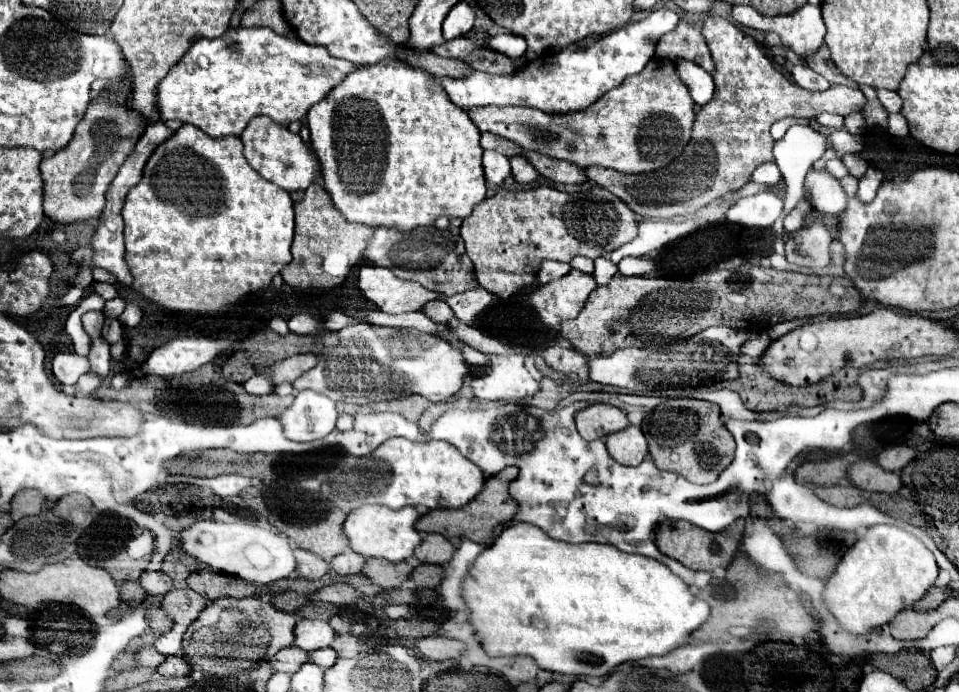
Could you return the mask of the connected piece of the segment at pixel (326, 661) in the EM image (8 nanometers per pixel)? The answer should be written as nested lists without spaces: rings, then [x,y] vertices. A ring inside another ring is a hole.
[[[327,647],[327,649],[317,649],[317,651],[311,653],[311,661],[313,661],[315,665],[323,667],[323,669],[329,669],[329,667],[335,663],[335,659],[337,659],[337,653],[335,653],[331,647]]]

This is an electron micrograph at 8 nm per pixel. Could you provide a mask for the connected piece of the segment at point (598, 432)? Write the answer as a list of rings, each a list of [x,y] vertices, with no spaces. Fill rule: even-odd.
[[[595,403],[595,405],[589,405],[587,409],[581,409],[575,415],[575,423],[577,423],[579,435],[585,441],[603,439],[609,433],[629,427],[627,415],[621,409],[605,403]]]

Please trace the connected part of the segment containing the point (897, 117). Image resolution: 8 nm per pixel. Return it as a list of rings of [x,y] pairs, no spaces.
[[[901,113],[889,115],[889,129],[887,129],[893,137],[907,137],[909,135],[909,125],[907,119]]]

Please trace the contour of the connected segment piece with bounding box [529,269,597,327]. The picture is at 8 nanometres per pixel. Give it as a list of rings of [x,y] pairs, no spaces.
[[[571,271],[559,281],[551,281],[529,295],[529,303],[547,327],[557,327],[567,319],[575,319],[583,309],[589,293],[595,289],[593,275]]]

